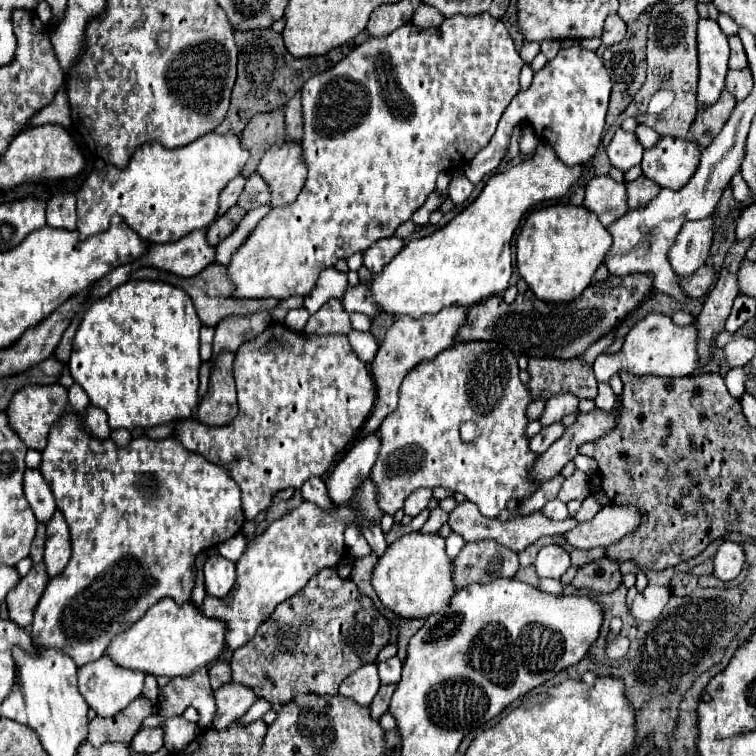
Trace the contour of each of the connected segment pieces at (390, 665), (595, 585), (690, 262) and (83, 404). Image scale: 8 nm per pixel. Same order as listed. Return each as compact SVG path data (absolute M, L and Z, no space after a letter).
M389 658L385 662L379 662L379 676L381 676L381 684L397 684L401 680L401 660Z
M607 558L595 560L591 564L587 564L585 568L577 570L575 578L571 580L571 586L577 590L591 590L597 594L605 594L605 592L613 592L617 586L621 584L621 572L619 572L619 564L611 562Z
M713 214L703 220L683 224L675 244L667 252L667 260L677 274L691 276L705 264L713 242L713 226Z
M73 384L69 388L69 406L75 408L77 412L83 412L89 408L89 396L85 394L85 390L79 384Z

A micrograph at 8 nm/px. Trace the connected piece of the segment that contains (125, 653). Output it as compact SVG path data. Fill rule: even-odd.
M163 598L159 604L149 608L141 620L131 624L127 632L115 636L109 642L105 656L109 656L119 668L137 670L143 674L169 678L191 676L197 668L219 658L219 654L225 650L225 632L227 628L223 622L205 618L201 612L197 612L193 602L179 606L171 598Z

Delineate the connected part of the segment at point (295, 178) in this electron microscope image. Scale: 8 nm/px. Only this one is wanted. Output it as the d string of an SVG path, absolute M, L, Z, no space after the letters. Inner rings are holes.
M283 142L279 148L269 148L257 166L257 174L271 188L269 206L279 208L295 202L307 178L307 166L301 160L299 144Z

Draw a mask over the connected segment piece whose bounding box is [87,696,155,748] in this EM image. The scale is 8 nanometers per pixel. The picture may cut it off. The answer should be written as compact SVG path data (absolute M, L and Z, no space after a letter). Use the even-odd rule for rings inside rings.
M145 696L133 700L123 712L113 718L93 718L89 722L89 736L87 740L97 748L105 742L123 742L127 744L141 728L147 716L155 714L155 706Z

